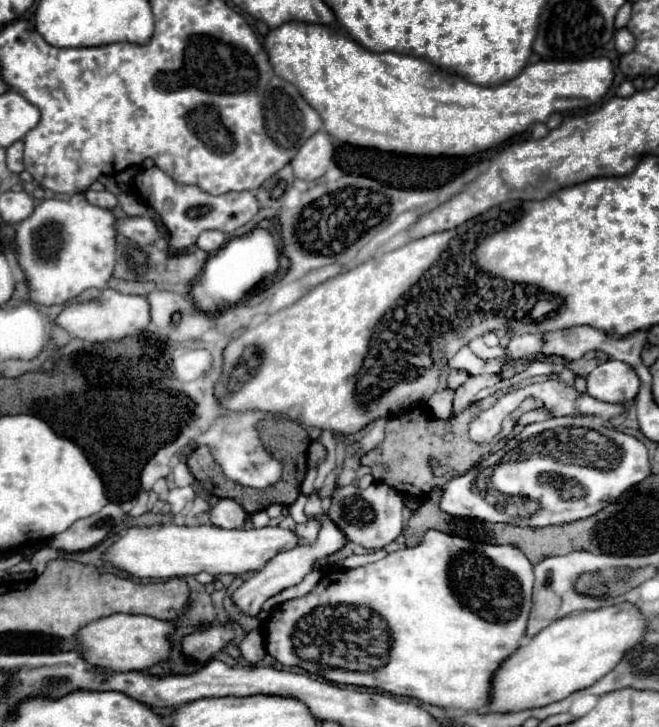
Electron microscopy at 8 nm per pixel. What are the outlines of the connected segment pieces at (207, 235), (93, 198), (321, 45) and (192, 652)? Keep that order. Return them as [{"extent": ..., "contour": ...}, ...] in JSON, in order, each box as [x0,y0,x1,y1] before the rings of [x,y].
[{"extent":[196,231,226,253],"contour":[[[204,231],[196,241],[196,245],[206,253],[216,253],[224,243],[226,243],[226,235],[222,231]]]},{"extent":[84,189,118,209],"contour":[[[88,189],[84,195],[92,205],[98,205],[98,207],[104,207],[104,209],[114,209],[118,205],[118,199],[110,191],[92,191],[92,189]]]},{"extent":[266,21,614,157],"contour":[[[294,21],[270,31],[266,37],[266,51],[274,71],[298,87],[302,97],[320,113],[328,135],[356,147],[402,155],[468,157],[488,151],[528,131],[534,123],[546,123],[552,113],[566,113],[598,103],[614,83],[612,61],[608,57],[594,57],[584,61],[538,61],[526,65],[516,79],[504,85],[482,87],[426,59],[398,53],[372,53],[342,31]]]},{"extent":[182,625,234,663],"contour":[[[206,625],[204,629],[184,637],[182,651],[190,661],[206,663],[214,653],[218,653],[234,637],[228,625]]]}]

